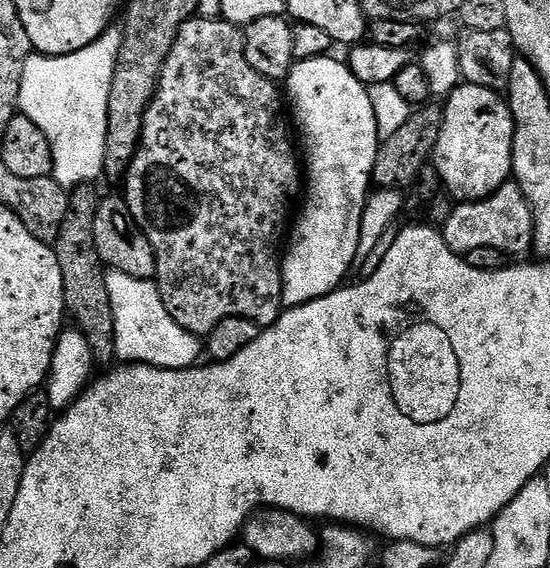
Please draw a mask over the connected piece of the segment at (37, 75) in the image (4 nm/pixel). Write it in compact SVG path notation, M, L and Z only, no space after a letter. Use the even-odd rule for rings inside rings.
M111 27L80 51L65 53L63 57L32 55L24 63L22 82L18 88L18 109L21 116L27 117L46 136L54 160L53 176L67 191L74 191L77 185L86 185L103 176L108 135L108 95L112 91L114 68L121 50L122 30Z

